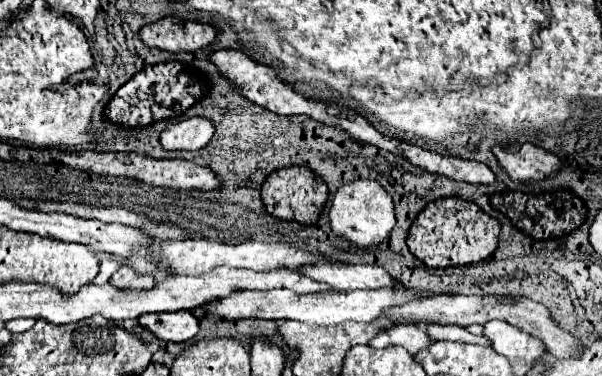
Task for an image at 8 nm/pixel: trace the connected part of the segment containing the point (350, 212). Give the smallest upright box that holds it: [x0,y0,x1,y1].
[329,180,395,248]

